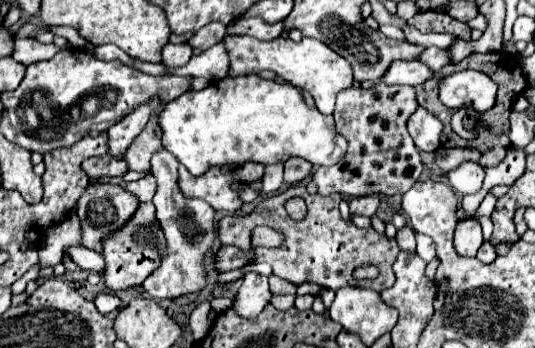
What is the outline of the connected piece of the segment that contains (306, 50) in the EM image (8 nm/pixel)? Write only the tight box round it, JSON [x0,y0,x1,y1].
[223,34,353,114]

